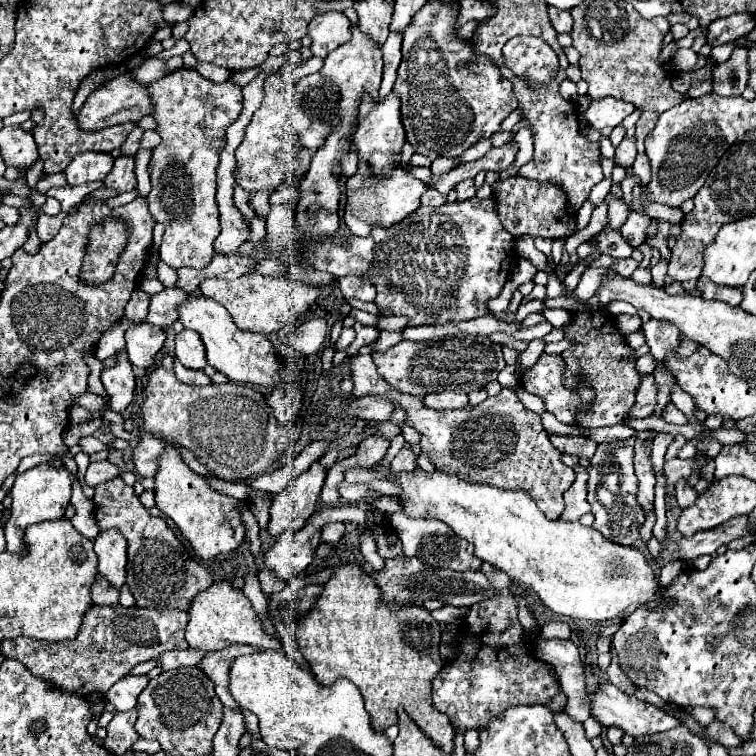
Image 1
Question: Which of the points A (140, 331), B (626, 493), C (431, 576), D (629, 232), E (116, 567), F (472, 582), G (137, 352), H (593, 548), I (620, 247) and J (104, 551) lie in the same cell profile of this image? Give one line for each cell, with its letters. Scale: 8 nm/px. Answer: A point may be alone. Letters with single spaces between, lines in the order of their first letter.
A G
B
C F
D
E J
H
I

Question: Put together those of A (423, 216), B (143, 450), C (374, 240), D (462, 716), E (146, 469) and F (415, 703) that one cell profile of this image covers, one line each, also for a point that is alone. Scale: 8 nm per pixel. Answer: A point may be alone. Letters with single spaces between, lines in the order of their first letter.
A C
B E
D
F

